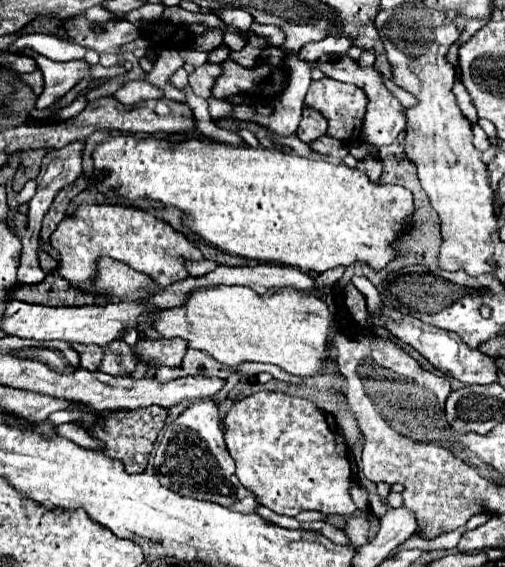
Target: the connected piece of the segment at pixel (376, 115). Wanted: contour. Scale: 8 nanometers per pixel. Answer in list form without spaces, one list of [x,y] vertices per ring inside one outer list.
[[[344,55],[338,63],[312,63],[312,67],[318,67],[326,77],[332,77],[336,81],[342,81],[342,83],[354,83],[358,85],[366,97],[368,97],[368,105],[366,105],[366,117],[364,117],[364,123],[362,123],[362,137],[376,145],[376,147],[382,147],[382,145],[390,145],[406,127],[406,117],[402,115],[402,105],[400,101],[382,85],[382,75],[374,69],[374,67],[360,67],[354,59],[350,59],[348,55]]]

